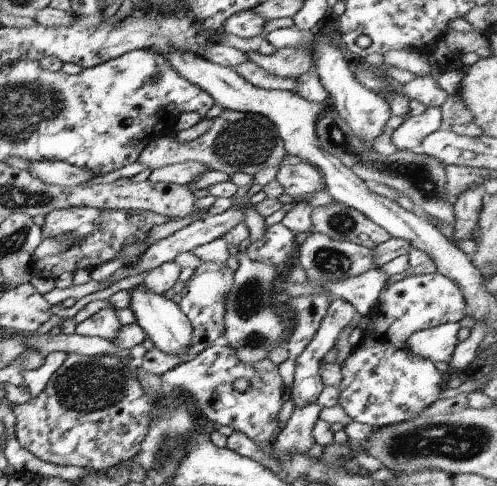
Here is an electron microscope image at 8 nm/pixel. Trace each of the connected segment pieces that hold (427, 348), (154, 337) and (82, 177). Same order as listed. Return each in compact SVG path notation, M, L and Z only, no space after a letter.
M445 323L422 331L411 333L406 343L409 350L420 357L433 362L448 364L451 353L457 346L458 323Z
M137 285L127 290L129 299L128 308L132 310L135 323L143 330L145 336L151 340L152 345L163 353L180 353L189 344L191 327L178 305L165 296L151 292L145 287Z
M40 160L29 161L27 172L46 185L59 185L62 187L83 184L90 178L99 175L86 169L77 168L65 161Z

